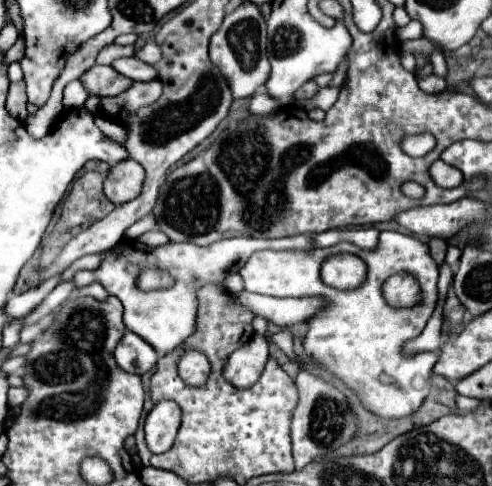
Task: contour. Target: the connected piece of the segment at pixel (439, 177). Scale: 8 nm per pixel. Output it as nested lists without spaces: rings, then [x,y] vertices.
[[[442,160],[434,162],[434,166],[430,168],[430,174],[432,174],[434,182],[442,188],[456,188],[464,182],[464,174],[458,168],[454,168]]]

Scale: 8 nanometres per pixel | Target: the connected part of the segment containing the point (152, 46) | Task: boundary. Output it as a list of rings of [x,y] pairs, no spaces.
[[[148,42],[144,48],[140,48],[136,52],[136,58],[142,60],[142,62],[148,62],[148,64],[156,64],[160,60],[160,48],[156,46],[156,42]]]

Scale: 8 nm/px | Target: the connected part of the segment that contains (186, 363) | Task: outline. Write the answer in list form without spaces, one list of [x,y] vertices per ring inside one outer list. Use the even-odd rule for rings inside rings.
[[[184,350],[178,360],[178,374],[186,380],[186,384],[204,384],[210,372],[210,362],[198,350]]]

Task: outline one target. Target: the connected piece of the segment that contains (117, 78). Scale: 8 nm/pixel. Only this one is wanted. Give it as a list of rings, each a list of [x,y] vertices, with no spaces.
[[[92,66],[80,76],[80,82],[90,92],[90,96],[116,96],[130,88],[132,80],[118,74],[112,66]]]

